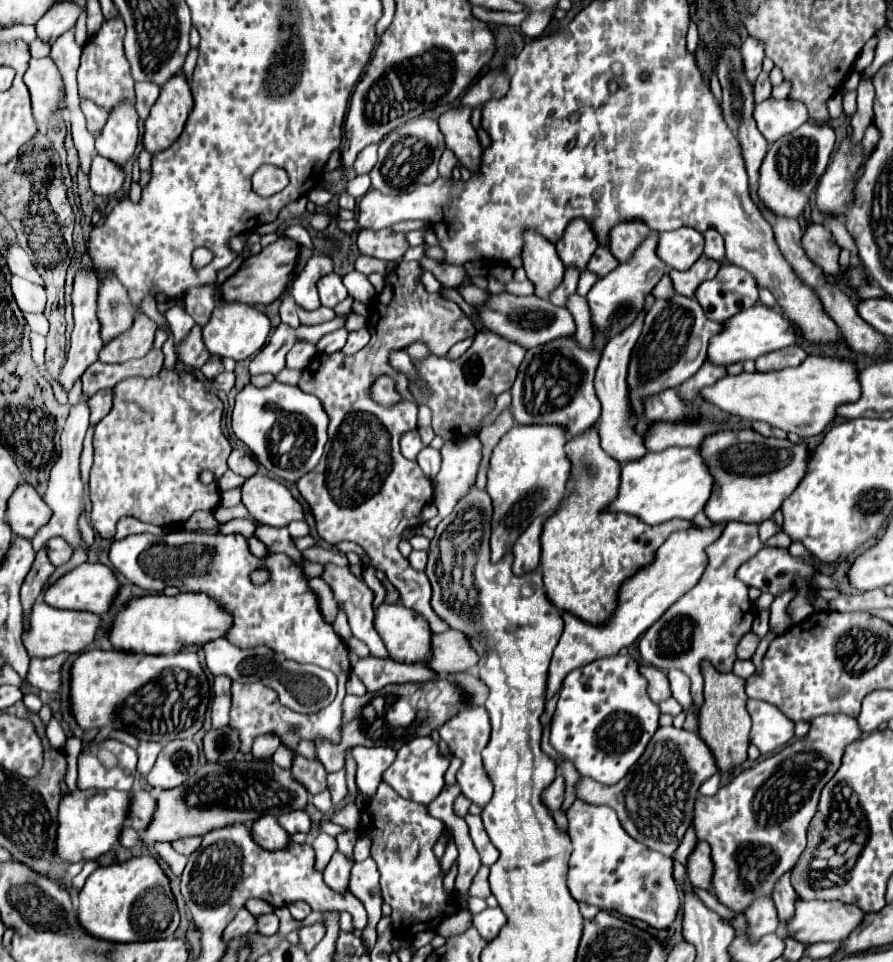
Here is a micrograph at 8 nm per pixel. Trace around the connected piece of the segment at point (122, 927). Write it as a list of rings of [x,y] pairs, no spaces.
[[[150,855],[134,857],[124,863],[98,867],[80,891],[78,921],[86,933],[102,941],[154,941],[168,939],[180,923],[178,907],[170,891],[168,877]]]

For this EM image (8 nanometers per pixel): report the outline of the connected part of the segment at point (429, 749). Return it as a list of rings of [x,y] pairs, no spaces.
[[[416,737],[398,749],[396,761],[384,773],[384,781],[390,783],[392,789],[398,795],[402,795],[404,799],[410,799],[410,801],[416,801],[422,805],[430,805],[446,785],[444,773],[448,771],[448,767],[450,767],[450,757],[440,753],[440,749],[432,737]]]

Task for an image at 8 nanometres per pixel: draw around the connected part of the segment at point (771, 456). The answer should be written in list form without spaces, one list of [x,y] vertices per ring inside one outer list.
[[[752,429],[718,431],[700,447],[710,473],[716,479],[712,497],[704,509],[712,523],[754,523],[760,525],[780,509],[782,501],[790,497],[808,473],[810,449],[806,441],[792,443],[788,439],[762,437]]]

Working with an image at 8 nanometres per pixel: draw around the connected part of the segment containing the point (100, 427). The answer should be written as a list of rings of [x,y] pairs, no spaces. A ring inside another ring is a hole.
[[[162,369],[156,377],[128,377],[128,381],[120,381],[120,385],[114,385],[114,405],[112,411],[104,417],[104,421],[100,421],[96,425],[94,431],[94,465],[90,471],[90,501],[92,501],[92,513],[90,513],[90,521],[94,531],[104,537],[104,539],[112,539],[116,535],[116,525],[122,517],[134,517],[140,519],[144,523],[152,523],[158,527],[166,527],[166,525],[182,525],[192,513],[196,511],[214,511],[220,505],[220,491],[216,483],[210,485],[202,485],[198,481],[198,475],[202,469],[210,469],[216,475],[216,481],[226,473],[228,465],[226,459],[232,451],[228,439],[222,435],[222,401],[218,397],[212,397],[210,391],[206,389],[206,385],[192,373],[188,371],[178,371],[178,369]]]

